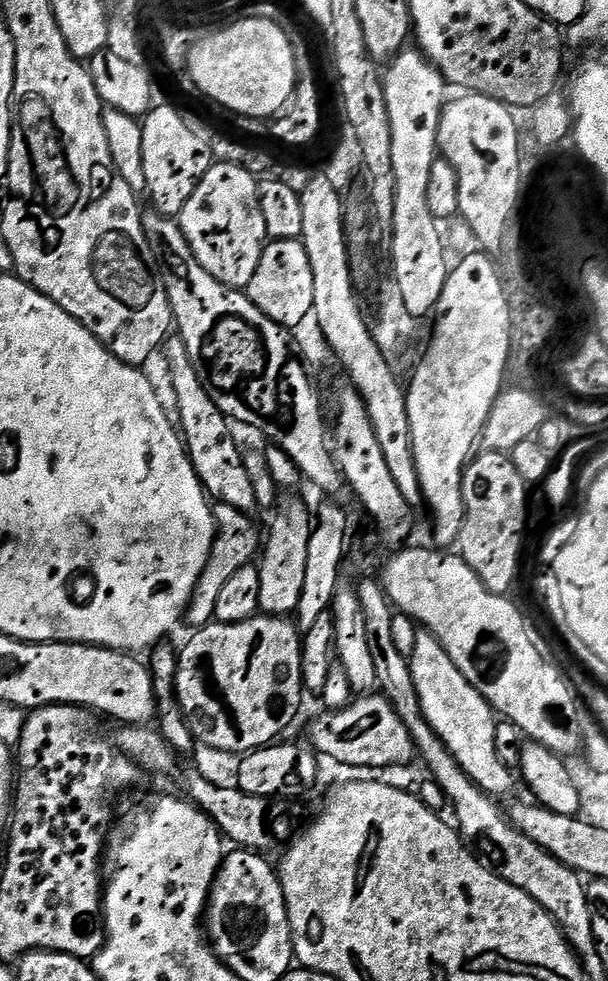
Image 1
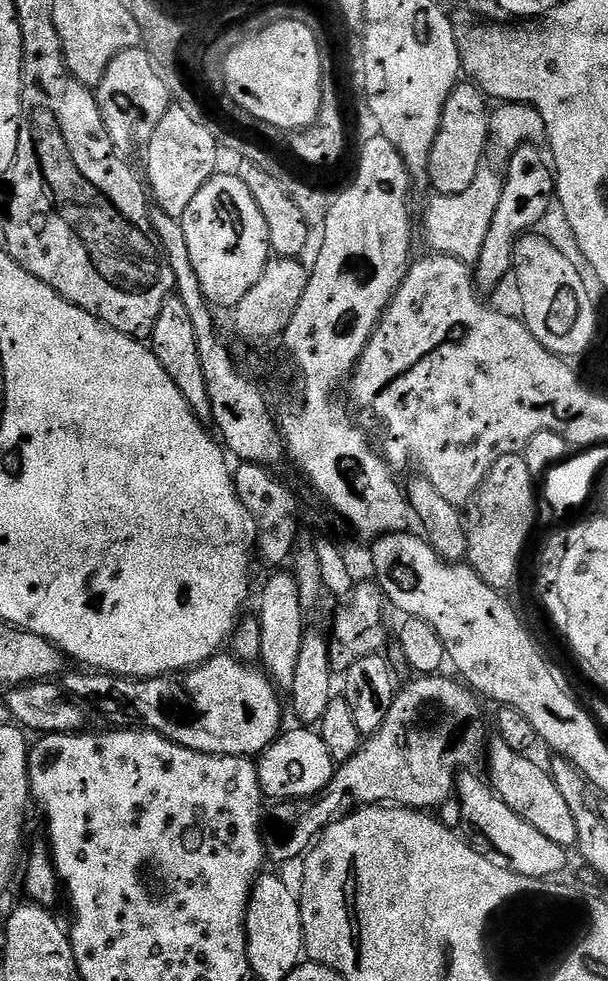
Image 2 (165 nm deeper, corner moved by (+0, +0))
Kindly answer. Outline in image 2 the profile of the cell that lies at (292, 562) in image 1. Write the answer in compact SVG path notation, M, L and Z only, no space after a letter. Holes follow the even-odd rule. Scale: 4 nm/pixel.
M280 570L269 578L260 594L260 625L262 626L262 654L259 663L281 693L291 693L294 673L298 667L298 653L302 650L302 638L306 631L306 611L299 605L298 582L287 571Z

